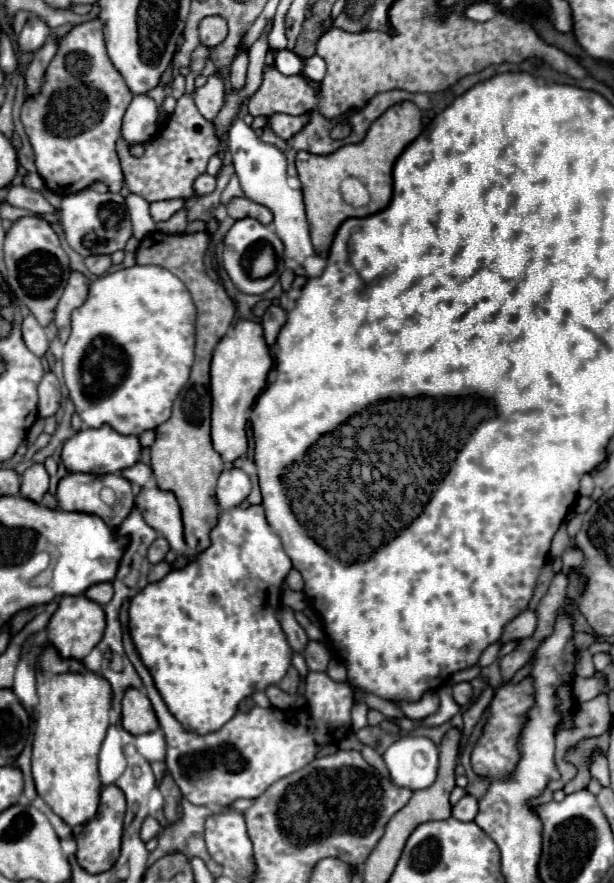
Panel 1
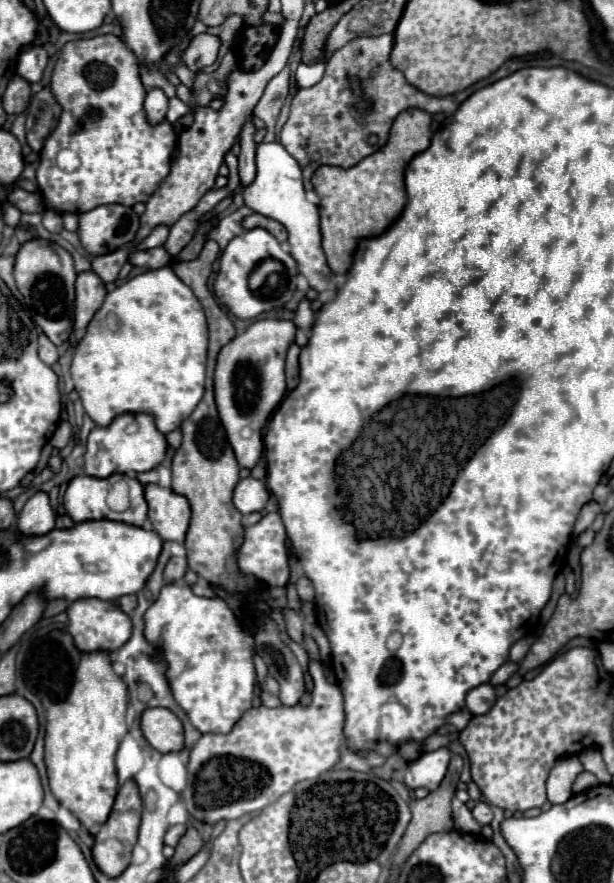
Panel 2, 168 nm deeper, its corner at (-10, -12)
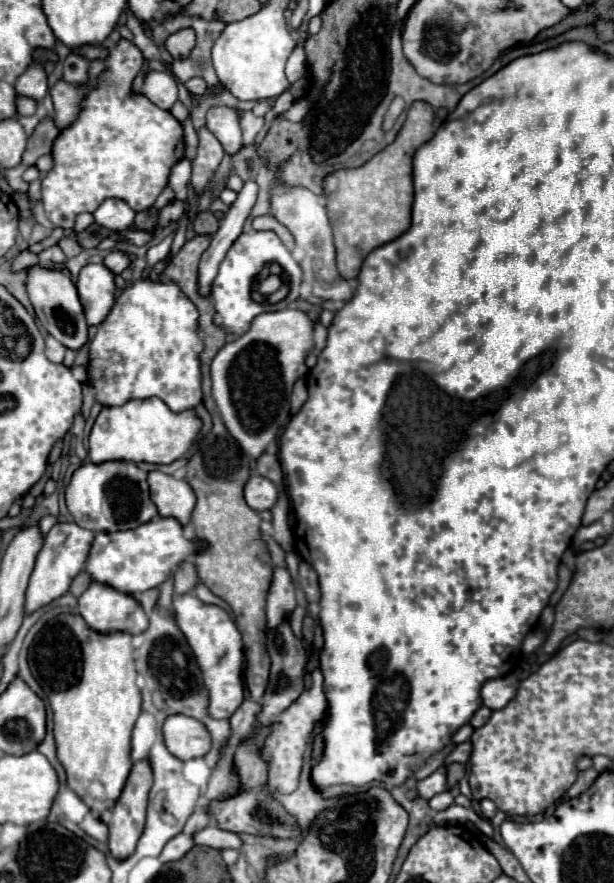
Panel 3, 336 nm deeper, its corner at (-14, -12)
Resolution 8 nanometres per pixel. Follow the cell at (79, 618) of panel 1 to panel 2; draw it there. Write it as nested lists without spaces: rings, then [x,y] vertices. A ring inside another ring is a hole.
[[[80,598],[68,606],[68,632],[74,638],[74,644],[82,652],[96,650],[118,650],[132,636],[132,620],[126,612],[120,610],[116,600],[98,600],[98,598]]]

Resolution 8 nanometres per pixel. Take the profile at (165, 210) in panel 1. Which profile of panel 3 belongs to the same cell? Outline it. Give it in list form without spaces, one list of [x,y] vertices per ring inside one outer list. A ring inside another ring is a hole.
[[[112,250],[106,258],[104,258],[104,266],[108,266],[114,274],[122,274],[122,270],[128,268],[128,256],[120,250]]]

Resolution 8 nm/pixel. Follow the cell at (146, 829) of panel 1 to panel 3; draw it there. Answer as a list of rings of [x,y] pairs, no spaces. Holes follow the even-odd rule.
[[[208,826],[200,832],[194,832],[194,844],[202,844],[202,846],[210,846],[216,850],[222,848],[240,848],[240,838],[234,832],[226,832],[214,826]]]

